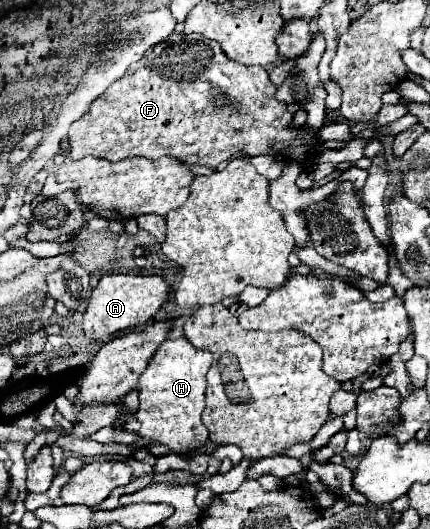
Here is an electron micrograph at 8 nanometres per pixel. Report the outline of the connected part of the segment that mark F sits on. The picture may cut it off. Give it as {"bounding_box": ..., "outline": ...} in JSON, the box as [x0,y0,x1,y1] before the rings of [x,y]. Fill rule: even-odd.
{"bounding_box":[68,34,320,168],"outline":[[[172,34],[166,42],[158,46],[150,48],[136,64],[132,64],[126,70],[126,74],[118,82],[114,82],[106,90],[106,94],[102,94],[102,98],[98,98],[92,104],[90,112],[70,126],[68,142],[70,142],[70,156],[74,160],[84,156],[96,156],[106,158],[110,162],[118,162],[130,156],[146,156],[152,160],[162,156],[174,156],[184,164],[200,164],[216,168],[218,164],[228,160],[234,152],[246,152],[250,156],[274,154],[296,162],[310,162],[316,158],[316,148],[320,144],[318,134],[308,134],[302,128],[300,130],[288,128],[288,124],[292,122],[292,114],[286,110],[284,102],[278,102],[274,98],[276,86],[270,82],[268,72],[264,68],[242,66],[240,62],[234,62],[226,58],[218,42],[206,40],[196,34]]]}

